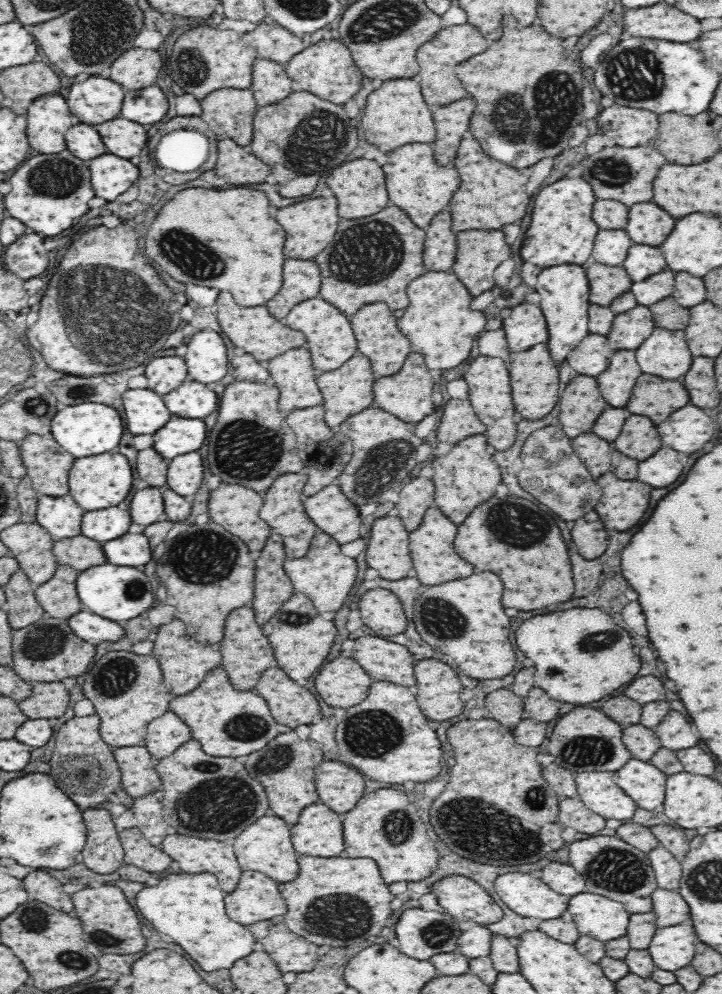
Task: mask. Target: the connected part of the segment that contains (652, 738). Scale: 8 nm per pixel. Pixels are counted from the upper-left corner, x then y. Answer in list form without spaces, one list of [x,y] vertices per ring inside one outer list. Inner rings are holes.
[[[640,723],[630,724],[626,728],[622,728],[624,736],[622,742],[630,751],[632,758],[647,761],[652,758],[659,748],[662,748],[660,739],[656,736],[653,729],[646,728]]]

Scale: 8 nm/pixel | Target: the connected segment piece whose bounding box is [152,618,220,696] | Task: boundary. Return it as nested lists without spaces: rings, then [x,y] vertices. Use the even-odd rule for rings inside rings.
[[[172,620],[166,626],[162,625],[157,628],[155,632],[158,632],[158,640],[156,640],[156,648],[153,647],[154,658],[160,662],[160,668],[162,668],[162,673],[164,674],[164,682],[166,682],[166,688],[168,692],[180,696],[180,694],[188,694],[192,692],[200,682],[202,678],[206,676],[206,672],[210,668],[214,668],[214,664],[218,662],[220,654],[218,650],[214,648],[206,648],[206,644],[200,644],[200,642],[188,642],[188,638],[184,636],[184,624],[180,620]],[[176,646],[176,648],[174,648]],[[182,646],[192,646],[192,648],[182,648]]]

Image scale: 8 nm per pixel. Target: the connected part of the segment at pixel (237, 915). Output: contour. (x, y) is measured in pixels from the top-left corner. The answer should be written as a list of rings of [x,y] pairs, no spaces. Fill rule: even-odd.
[[[242,872],[238,888],[226,896],[226,912],[232,920],[248,926],[284,915],[287,910],[284,902],[272,878],[262,872]]]

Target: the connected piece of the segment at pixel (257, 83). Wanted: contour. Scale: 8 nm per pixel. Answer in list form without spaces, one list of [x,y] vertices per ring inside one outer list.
[[[257,57],[252,68],[251,91],[258,107],[276,104],[295,89],[287,75],[285,64]]]

